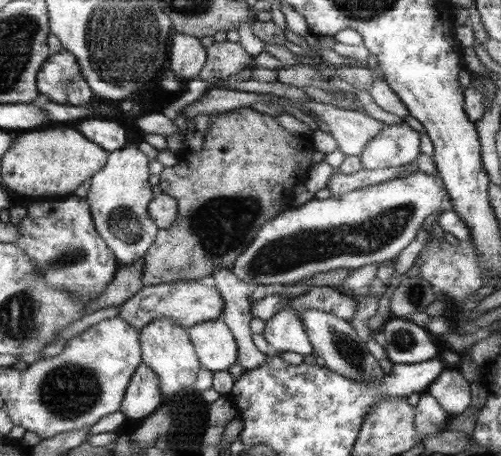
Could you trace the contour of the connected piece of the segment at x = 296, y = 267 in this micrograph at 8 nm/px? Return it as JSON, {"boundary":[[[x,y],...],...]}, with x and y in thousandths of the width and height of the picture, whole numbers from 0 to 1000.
{"boundary":[[[842,375],[816,382],[806,390],[762,399],[719,417],[667,425],[651,436],[623,434],[597,454],[583,452],[555,476],[527,491],[511,513],[509,529],[485,561],[463,581],[461,594],[471,610],[499,623],[591,623],[607,607],[687,586],[699,592],[766,570],[786,570],[834,518],[842,489],[858,469],[882,465],[890,456],[886,430],[892,417],[870,386]]]}

